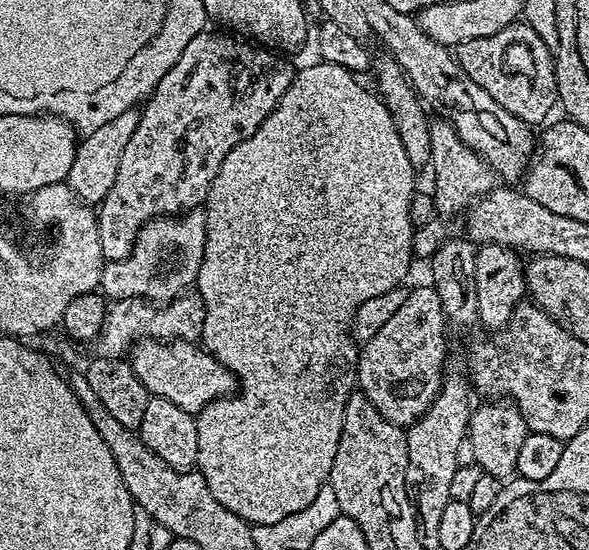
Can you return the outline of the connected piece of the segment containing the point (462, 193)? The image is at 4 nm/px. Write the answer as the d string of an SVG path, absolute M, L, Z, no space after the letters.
M447 121L432 123L432 145L430 167L436 170L436 209L441 216L463 216L479 199L488 195L497 186L498 176L492 167L470 145L462 141L451 123Z

